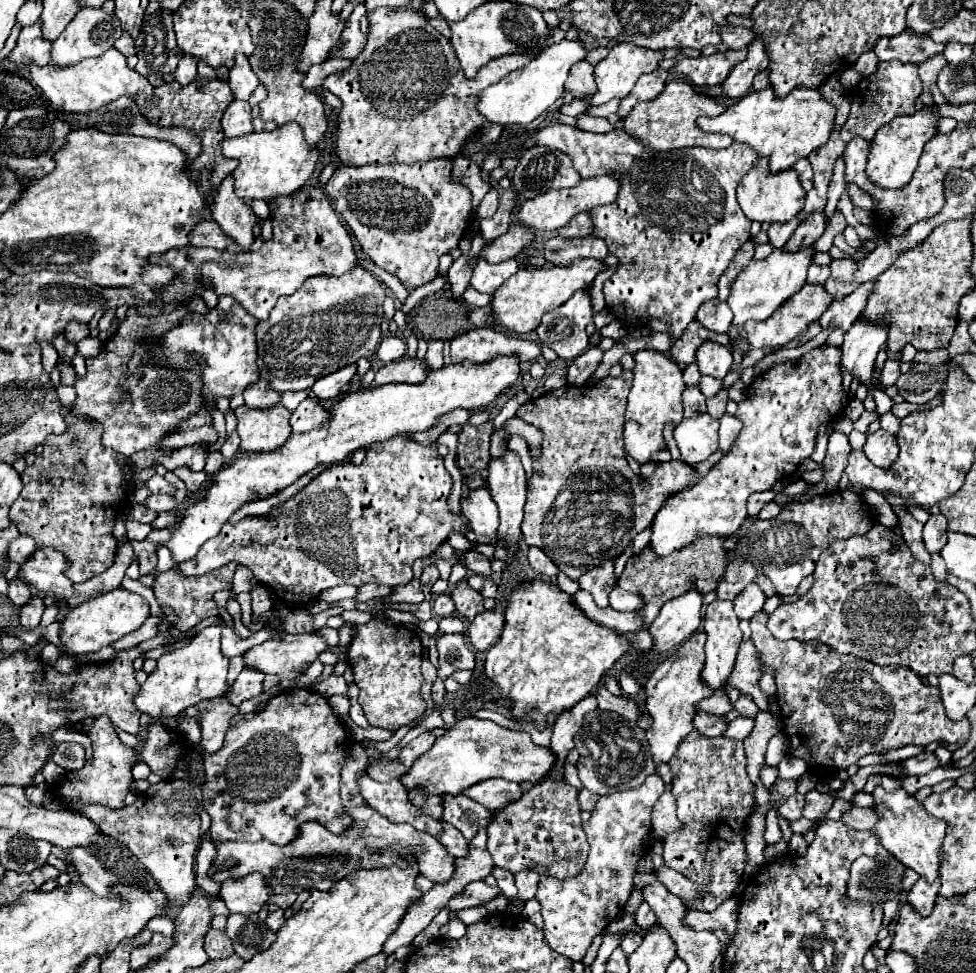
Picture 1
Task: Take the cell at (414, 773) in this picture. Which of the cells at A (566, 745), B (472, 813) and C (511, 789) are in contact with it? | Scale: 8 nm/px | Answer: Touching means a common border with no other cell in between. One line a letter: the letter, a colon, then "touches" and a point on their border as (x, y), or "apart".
A: touches (554, 763)
B: touches (452, 793)
C: touches (488, 779)

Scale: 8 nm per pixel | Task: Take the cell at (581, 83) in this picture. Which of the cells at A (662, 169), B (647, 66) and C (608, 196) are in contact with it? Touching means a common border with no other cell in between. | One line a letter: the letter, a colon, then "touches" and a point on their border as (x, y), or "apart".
A: apart
B: touches (595, 83)
C: apart

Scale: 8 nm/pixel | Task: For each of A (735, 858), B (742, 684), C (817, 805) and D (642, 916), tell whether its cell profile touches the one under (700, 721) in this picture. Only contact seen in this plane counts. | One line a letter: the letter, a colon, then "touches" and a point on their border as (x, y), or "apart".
A: touches (706, 735)
B: apart
C: apart
D: apart

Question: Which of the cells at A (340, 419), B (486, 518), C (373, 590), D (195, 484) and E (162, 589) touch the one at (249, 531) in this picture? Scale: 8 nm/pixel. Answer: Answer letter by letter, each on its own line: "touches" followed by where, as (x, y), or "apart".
A: touches (203, 544)
B: touches (467, 519)
C: touches (376, 583)
D: apart
E: touches (205, 573)

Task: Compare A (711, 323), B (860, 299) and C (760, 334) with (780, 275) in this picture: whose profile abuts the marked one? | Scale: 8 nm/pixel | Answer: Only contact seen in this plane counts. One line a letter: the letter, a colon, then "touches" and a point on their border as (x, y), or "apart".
A: touches (731, 311)
B: apart
C: touches (769, 316)

